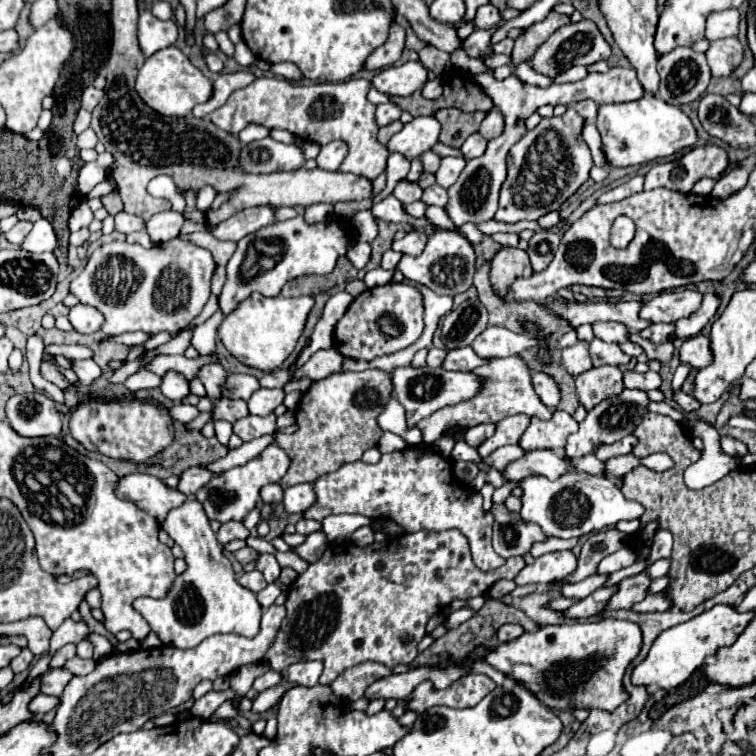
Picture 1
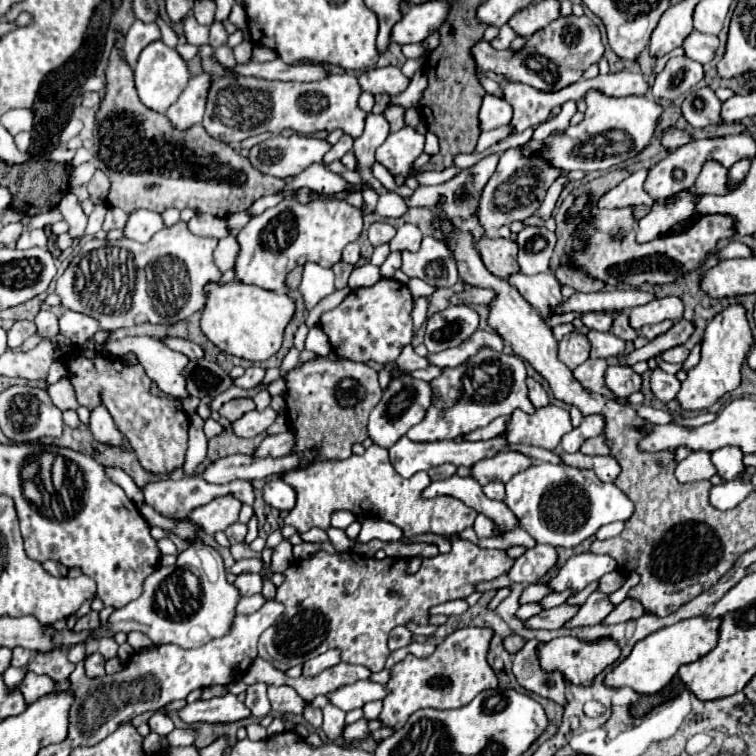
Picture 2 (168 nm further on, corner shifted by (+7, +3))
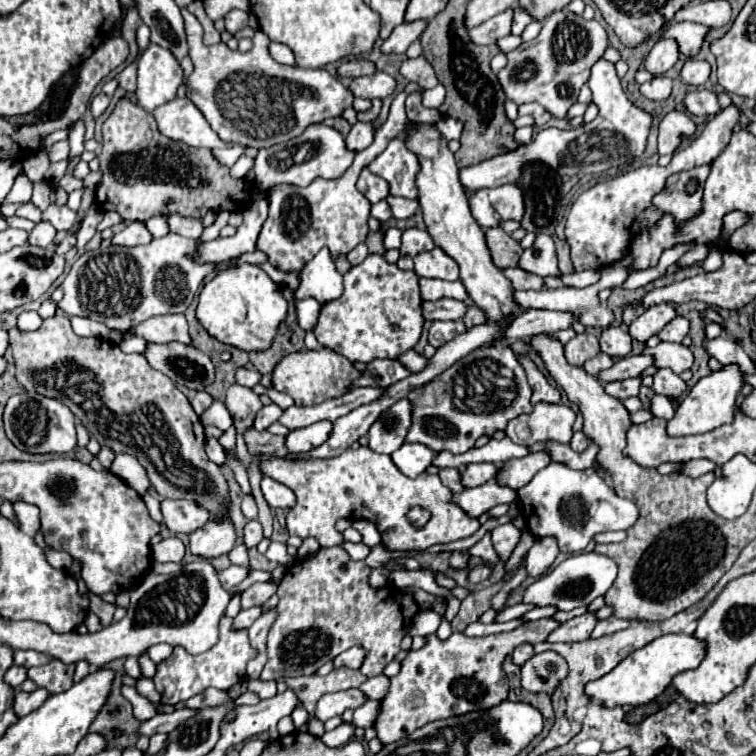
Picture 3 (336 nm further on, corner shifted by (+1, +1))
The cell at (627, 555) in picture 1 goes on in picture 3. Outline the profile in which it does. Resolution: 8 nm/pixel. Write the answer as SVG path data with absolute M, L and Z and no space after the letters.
M583 552L583 554L575 554L567 560L563 560L557 568L553 568L551 574L541 576L539 580L535 580L527 592L523 602L527 604L535 604L535 606L557 606L559 610L573 610L577 606L587 606L591 604L597 596L605 594L613 580L617 576L617 564L603 556L603 554L595 554L595 552Z

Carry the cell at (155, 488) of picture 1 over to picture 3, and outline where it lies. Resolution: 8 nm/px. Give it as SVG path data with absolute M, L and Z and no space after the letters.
M169 498L161 502L161 512L163 512L167 528L175 534L195 532L211 516L207 508L203 508L201 504L193 500L169 500Z

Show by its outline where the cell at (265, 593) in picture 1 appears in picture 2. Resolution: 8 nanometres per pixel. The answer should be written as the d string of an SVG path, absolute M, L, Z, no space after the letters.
M263 594L245 596L245 598L241 598L239 604L237 604L237 614L253 614L253 612L257 612L263 604L265 604Z

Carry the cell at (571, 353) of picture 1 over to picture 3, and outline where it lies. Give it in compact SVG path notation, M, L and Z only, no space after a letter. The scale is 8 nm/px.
M577 334L573 340L565 344L565 358L571 366L581 368L587 360L599 354L599 340L593 334Z

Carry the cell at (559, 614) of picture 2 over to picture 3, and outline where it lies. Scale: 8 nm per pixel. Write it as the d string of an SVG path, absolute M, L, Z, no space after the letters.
M541 618L535 622L525 622L523 626L511 630L511 632L501 632L501 634L491 634L483 638L469 638L463 632L453 632L445 642L439 640L435 634L427 636L427 644L421 650L411 650L407 658L401 662L401 672L391 678L389 694L381 702L381 712L375 722L377 738L383 744L397 742L411 734L415 728L425 726L427 722L439 720L439 718L449 718L449 716L459 716L467 714L471 710L487 710L487 706L495 706L495 702L501 702L507 698L509 686L507 686L507 676L503 672L503 660L507 654L511 654L519 644L529 642L543 642L547 636L559 626L557 620L553 618Z

